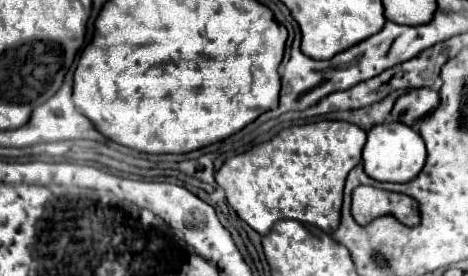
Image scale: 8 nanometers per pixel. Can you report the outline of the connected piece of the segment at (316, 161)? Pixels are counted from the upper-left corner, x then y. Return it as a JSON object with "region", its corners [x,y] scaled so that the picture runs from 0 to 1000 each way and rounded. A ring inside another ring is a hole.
{"region":[[[690,435],[652,457],[618,457],[600,471],[592,493],[583,493],[579,507],[558,514],[536,543],[489,572],[459,630],[459,652],[481,688],[485,732],[498,746],[511,790],[519,790],[558,855],[575,848],[583,812],[609,790],[626,790],[647,812],[677,819],[690,841],[707,848],[724,819],[737,645],[746,616],[776,580],[771,543],[780,529],[780,507],[784,507],[780,471],[771,471],[750,442],[729,442],[729,435]]]}

